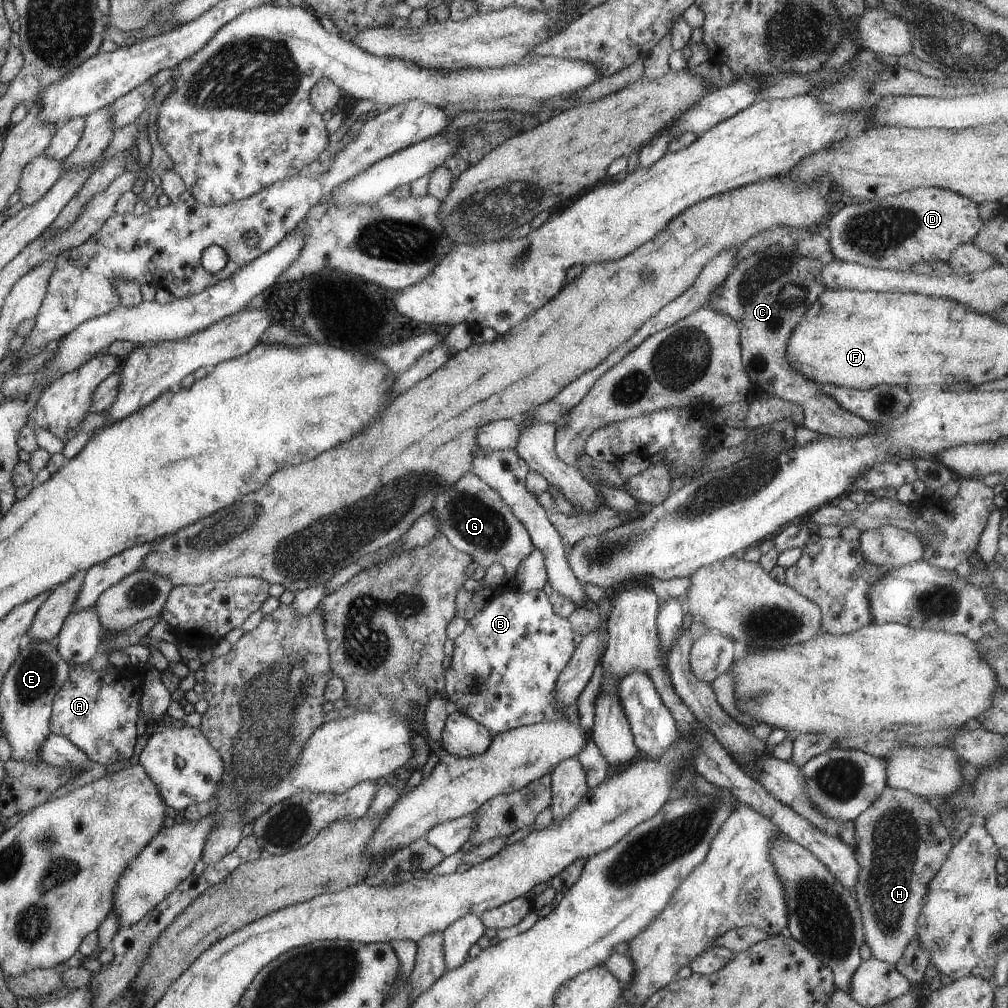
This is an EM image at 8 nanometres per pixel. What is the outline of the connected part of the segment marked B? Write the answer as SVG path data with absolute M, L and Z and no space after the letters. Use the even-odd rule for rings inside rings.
M512 584L502 590L495 592L487 606L468 621L466 630L454 640L452 664L445 670L444 676L445 695L454 709L470 716L493 735L538 722L556 722L564 717L563 708L554 708L552 696L558 676L576 649L570 622L553 611L549 597L543 590L522 592Z

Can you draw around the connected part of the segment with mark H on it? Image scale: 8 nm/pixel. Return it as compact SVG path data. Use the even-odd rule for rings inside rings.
M886 786L878 800L853 822L858 842L854 849L855 860L858 860L858 865L862 868L856 882L855 898L863 919L865 944L872 951L873 958L896 965L908 942L917 937L918 918L928 894L927 885L941 870L955 843L950 838L951 830L944 826L941 814L930 801L890 786Z

